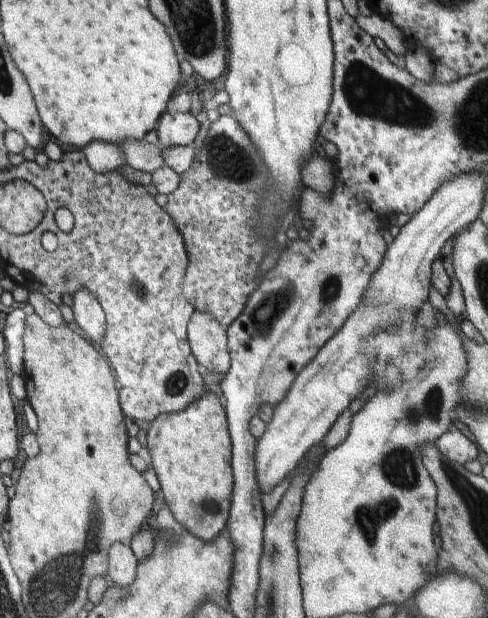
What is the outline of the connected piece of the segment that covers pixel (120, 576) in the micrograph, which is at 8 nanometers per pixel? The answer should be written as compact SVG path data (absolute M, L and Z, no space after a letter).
M112 543L108 549L108 577L116 587L128 587L136 579L136 565L132 551L124 543Z

